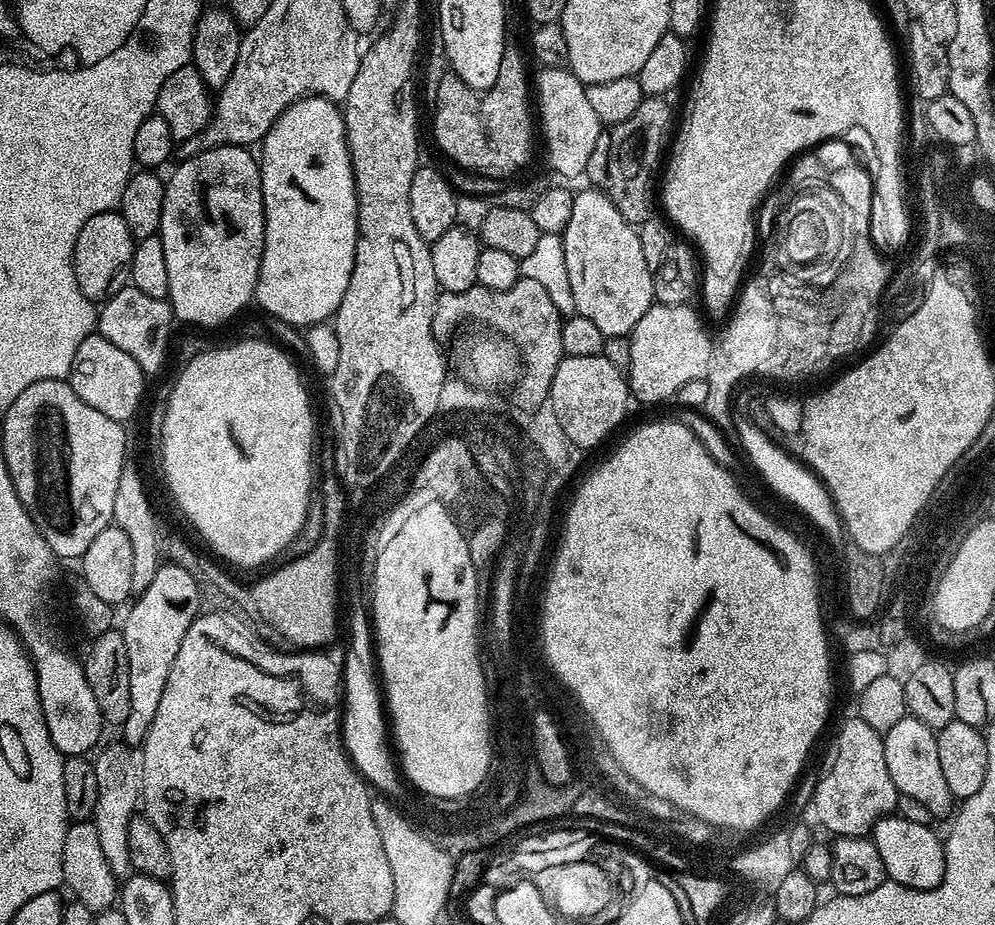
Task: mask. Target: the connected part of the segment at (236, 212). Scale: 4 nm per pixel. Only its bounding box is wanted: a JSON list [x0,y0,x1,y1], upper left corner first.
[158,145,264,328]

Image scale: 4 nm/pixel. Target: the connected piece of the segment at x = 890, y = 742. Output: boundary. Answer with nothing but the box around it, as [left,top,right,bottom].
[883,714,954,818]

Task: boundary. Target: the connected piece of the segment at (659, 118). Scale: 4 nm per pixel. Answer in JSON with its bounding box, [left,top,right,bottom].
[586,96,674,226]

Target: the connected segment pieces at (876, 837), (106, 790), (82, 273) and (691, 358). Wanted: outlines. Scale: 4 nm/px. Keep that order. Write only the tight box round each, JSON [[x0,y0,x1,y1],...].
[[870,814,946,892],[91,742,142,878],[72,211,133,302],[626,303,713,404]]

